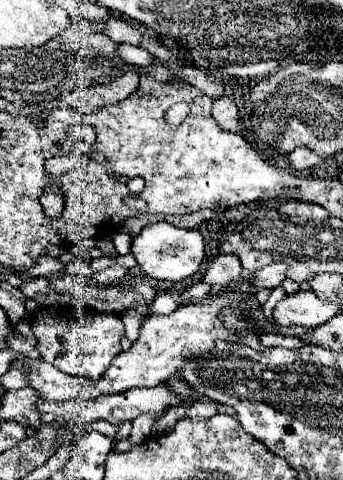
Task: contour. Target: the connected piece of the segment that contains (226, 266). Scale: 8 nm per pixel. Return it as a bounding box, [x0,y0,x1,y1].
[203,254,243,288]

